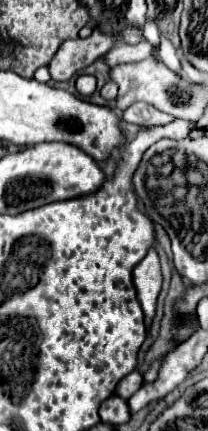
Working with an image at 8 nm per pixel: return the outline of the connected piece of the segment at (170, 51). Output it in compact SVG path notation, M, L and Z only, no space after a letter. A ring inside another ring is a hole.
M160 34L160 58L164 64L168 64L172 70L176 70L176 74L180 74L180 60L178 60L176 48L164 34Z

